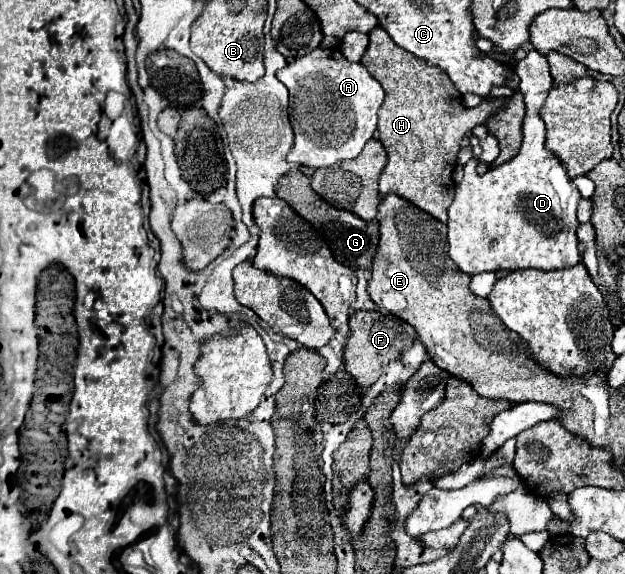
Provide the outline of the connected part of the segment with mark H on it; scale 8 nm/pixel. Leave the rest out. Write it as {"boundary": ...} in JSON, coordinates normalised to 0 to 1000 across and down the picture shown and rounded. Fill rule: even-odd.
{"boundary":[[[598,47],[589,61],[592,61],[592,78],[586,92],[579,96],[579,113],[605,138],[605,145],[618,159],[618,172],[605,197],[605,242],[621,263],[621,287],[608,305],[608,340],[618,343],[630,336],[662,354],[685,375],[698,378],[704,389],[714,389],[714,368],[723,354],[723,336],[730,326],[723,301],[730,291],[730,270],[739,256],[739,242],[749,239],[762,218],[774,218],[781,204],[800,197],[800,190],[806,190],[816,172],[813,169],[781,169],[781,172],[771,172],[768,183],[746,190],[736,179],[736,162],[717,141],[710,124],[688,117],[682,106],[669,99],[659,99],[659,92],[637,82],[611,47]]]}

